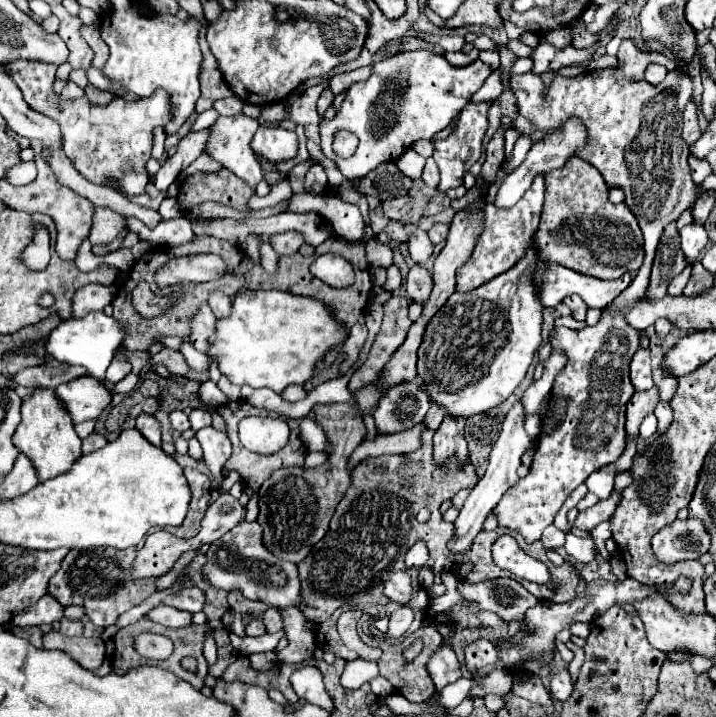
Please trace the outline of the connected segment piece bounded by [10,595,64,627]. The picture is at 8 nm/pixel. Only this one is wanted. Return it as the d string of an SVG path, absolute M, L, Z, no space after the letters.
M44 595L40 597L30 609L26 609L26 613L18 613L18 617L14 617L10 621L10 625L20 625L20 627L28 627L28 625L42 625L42 623L54 623L60 621L64 617L64 607L56 597Z

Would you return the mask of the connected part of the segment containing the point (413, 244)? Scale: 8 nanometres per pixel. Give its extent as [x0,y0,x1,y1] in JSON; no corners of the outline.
[408,229,434,259]

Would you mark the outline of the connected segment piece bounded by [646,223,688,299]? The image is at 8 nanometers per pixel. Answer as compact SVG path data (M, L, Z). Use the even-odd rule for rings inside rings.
M670 223L662 233L662 241L654 257L654 267L652 267L652 277L650 277L650 287L646 291L646 299L666 297L670 281L678 277L684 271L684 267L688 267L688 261L680 249L678 229L676 229L676 223Z

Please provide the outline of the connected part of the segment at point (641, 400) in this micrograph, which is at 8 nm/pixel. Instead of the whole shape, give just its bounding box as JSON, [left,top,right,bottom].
[626,387,660,437]

